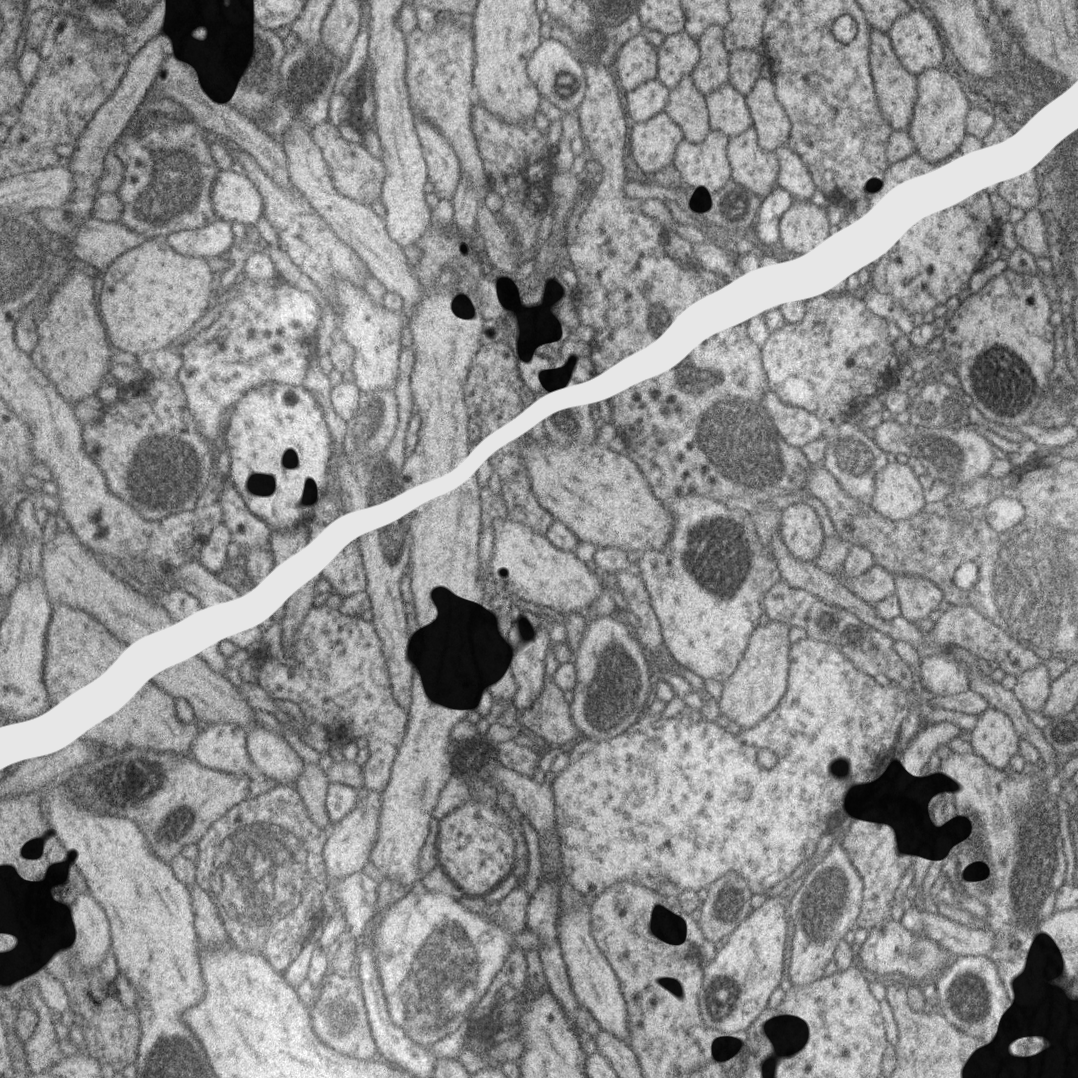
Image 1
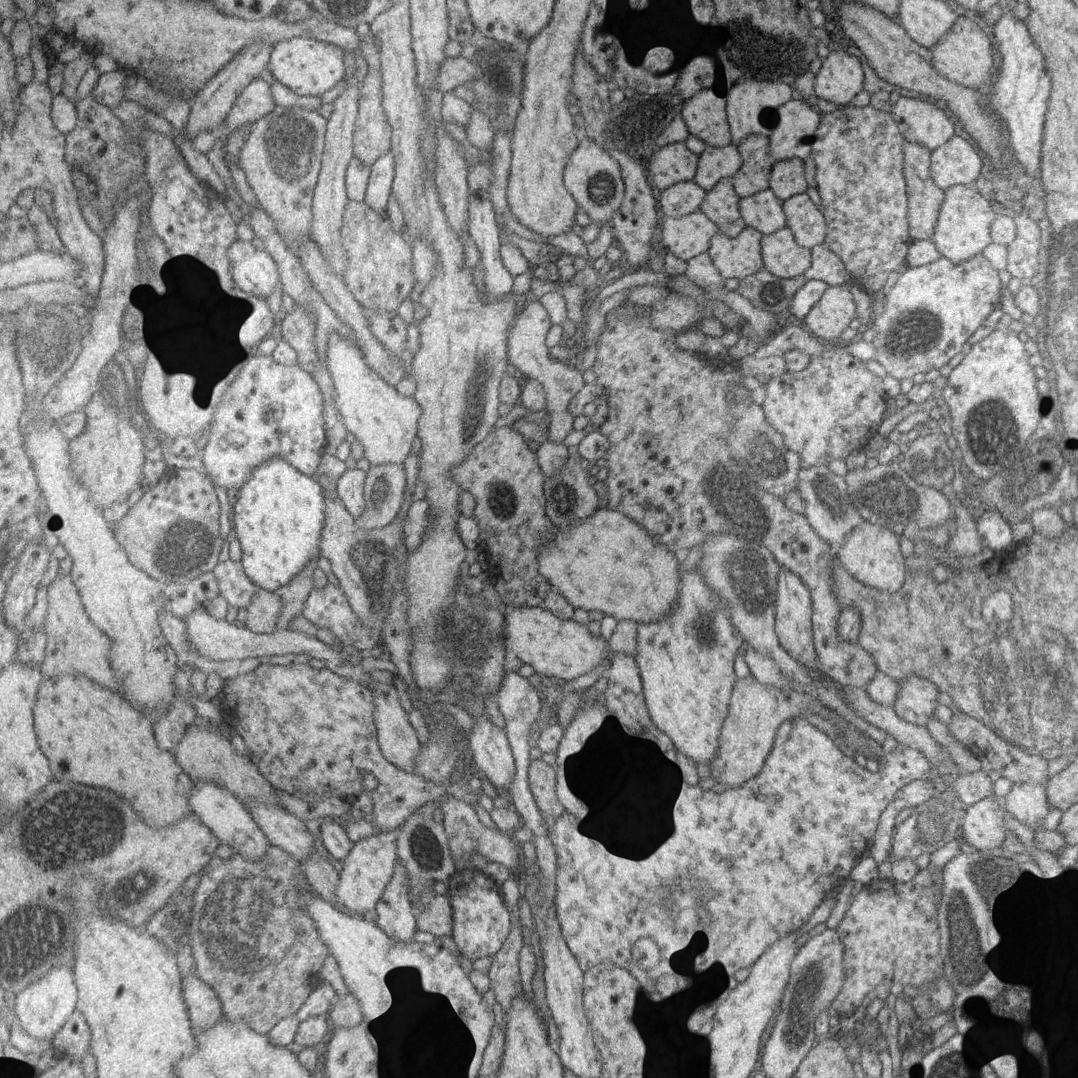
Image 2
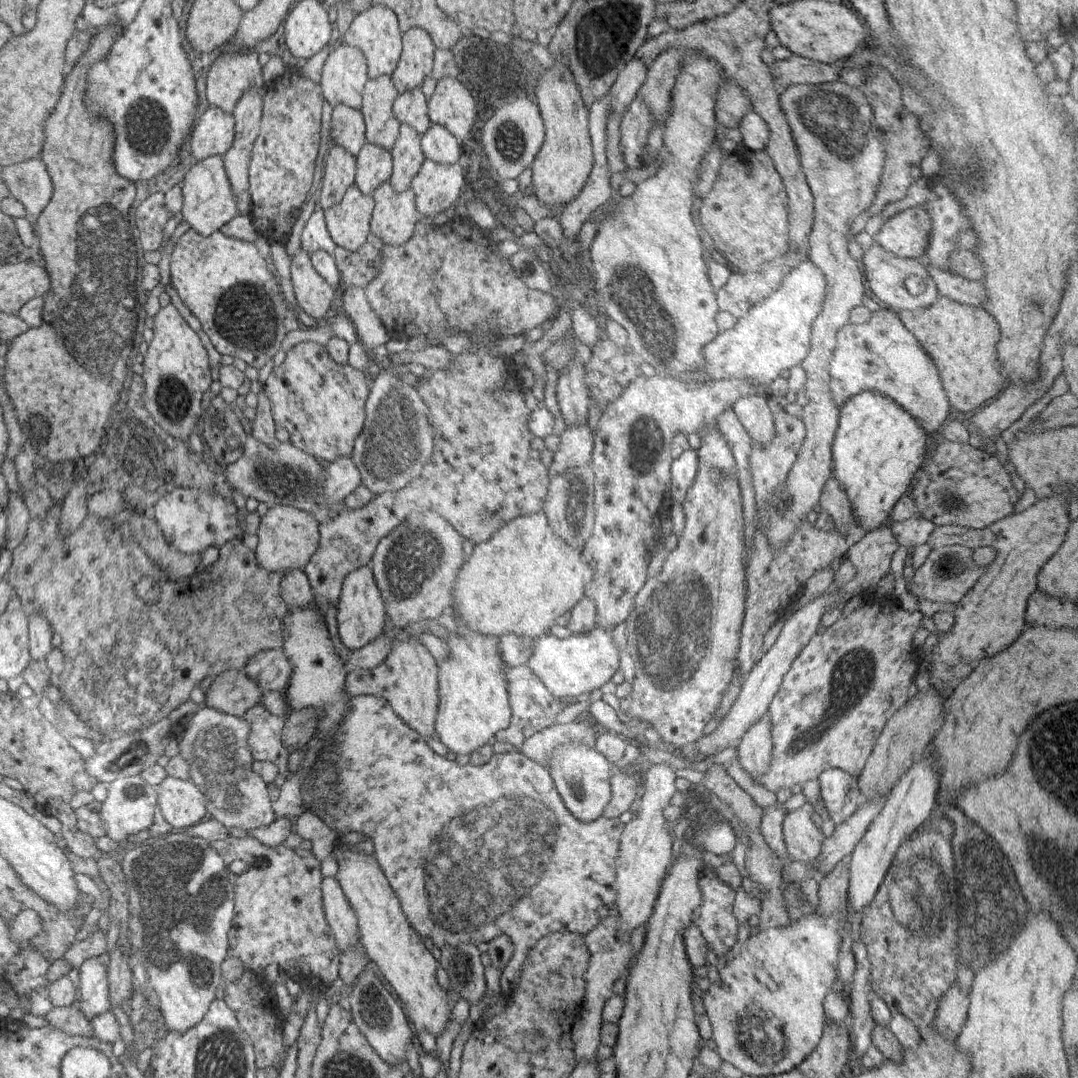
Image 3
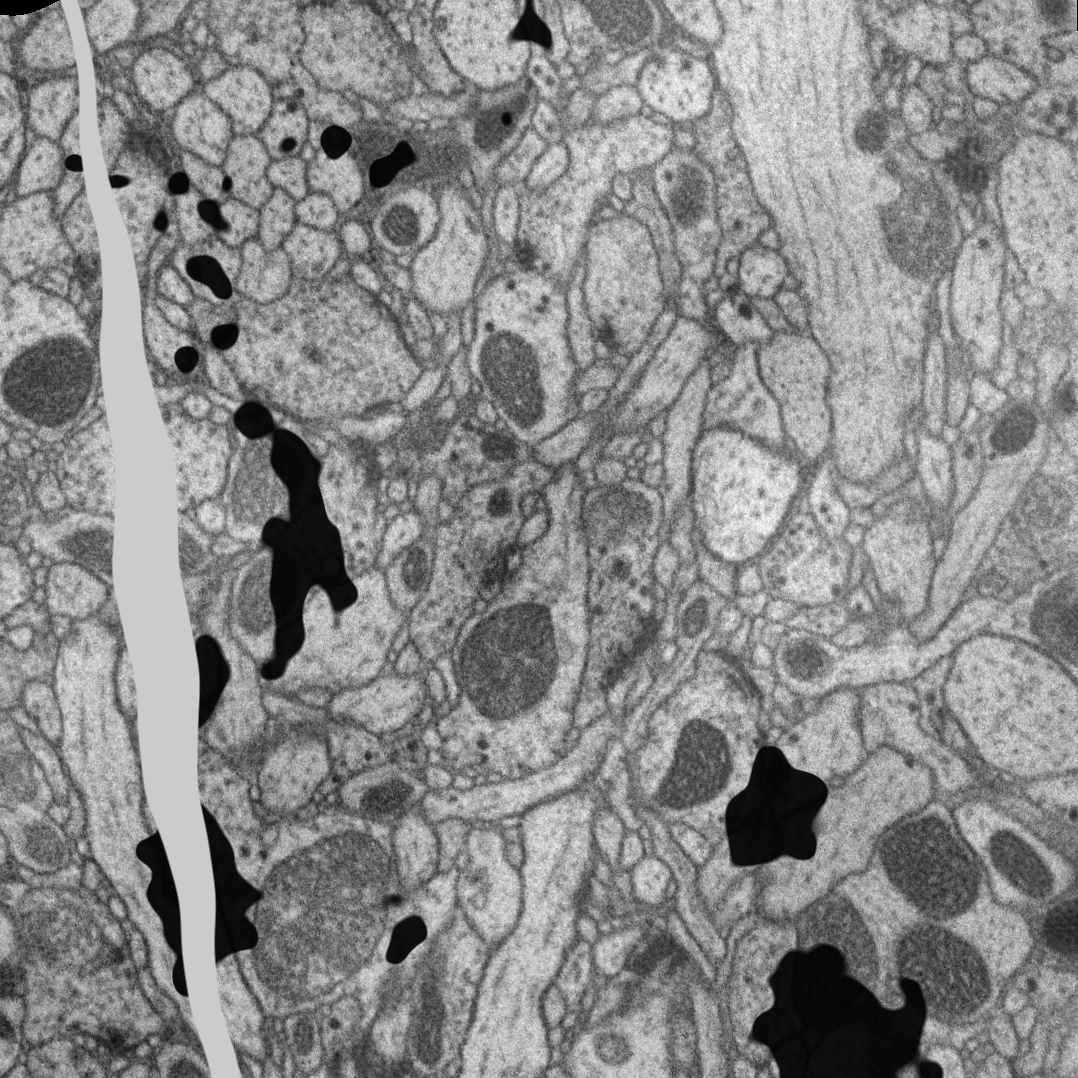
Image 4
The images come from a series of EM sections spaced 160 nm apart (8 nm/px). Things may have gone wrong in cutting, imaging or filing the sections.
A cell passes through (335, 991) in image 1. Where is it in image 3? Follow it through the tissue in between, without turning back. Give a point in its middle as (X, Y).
(823, 1068)

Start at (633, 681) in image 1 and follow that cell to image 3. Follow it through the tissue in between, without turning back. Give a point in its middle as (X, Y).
(581, 774)

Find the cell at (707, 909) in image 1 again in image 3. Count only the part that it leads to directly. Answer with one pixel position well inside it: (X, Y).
(462, 963)

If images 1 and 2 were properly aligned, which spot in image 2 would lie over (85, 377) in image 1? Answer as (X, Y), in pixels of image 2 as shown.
(117, 457)

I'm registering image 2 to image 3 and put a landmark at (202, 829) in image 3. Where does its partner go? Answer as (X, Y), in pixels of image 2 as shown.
(967, 849)

